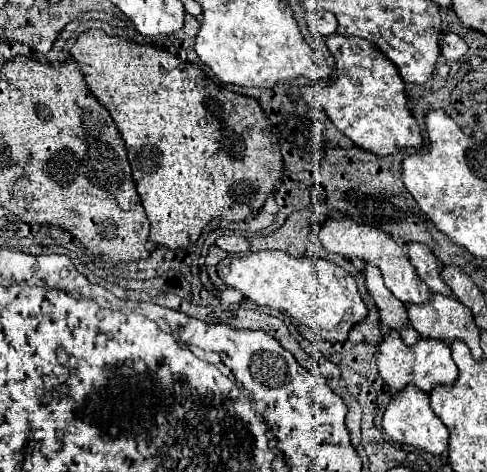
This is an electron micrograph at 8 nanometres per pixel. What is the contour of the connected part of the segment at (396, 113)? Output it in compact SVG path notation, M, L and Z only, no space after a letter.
M334 34L325 44L334 57L337 77L330 85L302 85L300 93L312 107L322 107L330 121L358 147L376 155L390 155L402 147L422 147L422 133L406 107L402 77L394 63L368 39Z

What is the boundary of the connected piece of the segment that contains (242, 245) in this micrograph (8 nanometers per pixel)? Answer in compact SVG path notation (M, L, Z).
M222 235L216 239L216 247L220 247L222 251L228 253L244 253L248 251L248 241L244 237L236 237L236 235Z

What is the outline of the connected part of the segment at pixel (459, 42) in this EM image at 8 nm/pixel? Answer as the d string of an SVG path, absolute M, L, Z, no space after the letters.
M446 33L442 37L442 55L448 59L448 61L456 61L456 59L462 59L464 53L468 51L466 43L462 37L454 35L454 33Z

